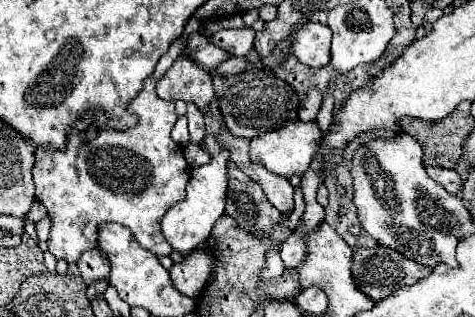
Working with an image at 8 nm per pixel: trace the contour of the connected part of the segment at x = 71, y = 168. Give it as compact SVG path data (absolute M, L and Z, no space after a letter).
M191 16L187 20L183 34L169 46L167 54L161 56L155 72L145 80L143 90L129 104L129 110L139 116L139 122L133 128L113 130L103 126L93 142L83 142L77 138L75 144L75 134L91 124L91 118L81 118L73 124L65 152L43 148L35 150L35 200L43 202L47 216L51 218L47 244L55 258L75 264L85 250L95 248L97 226L101 222L117 222L127 226L137 242L157 256L169 256L173 252L171 245L165 244L165 238L161 236L159 222L173 204L185 200L189 166L183 158L183 148L171 138L171 128L177 122L175 106L157 98L155 82L185 50L189 32L199 32L199 26L199 18Z

